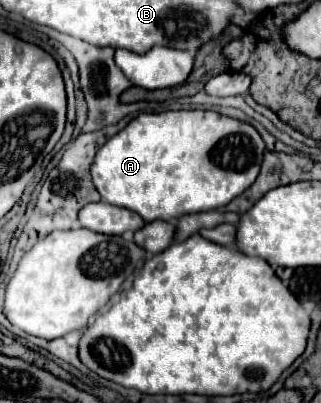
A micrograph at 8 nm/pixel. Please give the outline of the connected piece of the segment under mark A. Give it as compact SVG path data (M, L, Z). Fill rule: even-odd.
M217 112L139 114L101 146L91 178L105 202L137 212L145 222L173 222L185 214L225 206L245 192L259 174L265 150L251 124Z

